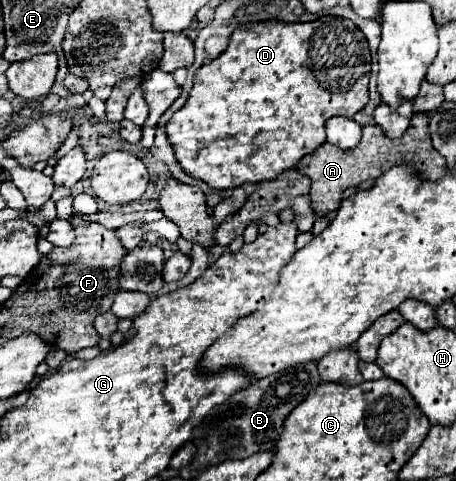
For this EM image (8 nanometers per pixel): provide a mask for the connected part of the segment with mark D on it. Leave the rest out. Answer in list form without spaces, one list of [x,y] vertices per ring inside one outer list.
[[[322,16],[314,22],[304,22],[304,24],[302,22],[300,24],[270,22],[270,24],[264,24],[262,30],[236,30],[230,36],[230,44],[228,44],[226,52],[222,52],[210,64],[198,68],[198,72],[194,74],[194,86],[190,90],[190,96],[188,96],[186,104],[178,112],[174,112],[174,116],[166,124],[166,134],[168,134],[168,140],[174,148],[174,154],[176,154],[176,160],[180,164],[180,168],[188,176],[192,176],[196,180],[202,180],[202,182],[210,184],[216,190],[236,188],[236,186],[242,186],[246,182],[256,184],[256,182],[264,182],[264,180],[274,180],[286,168],[296,166],[302,156],[310,154],[312,150],[316,150],[318,146],[324,144],[324,140],[326,140],[324,124],[326,124],[328,118],[332,118],[332,116],[352,118],[356,112],[360,112],[368,104],[370,62],[372,62],[370,60],[370,50],[368,50],[368,42],[366,42],[364,34],[356,28],[354,22],[344,20],[344,18],[336,18],[336,16]]]

